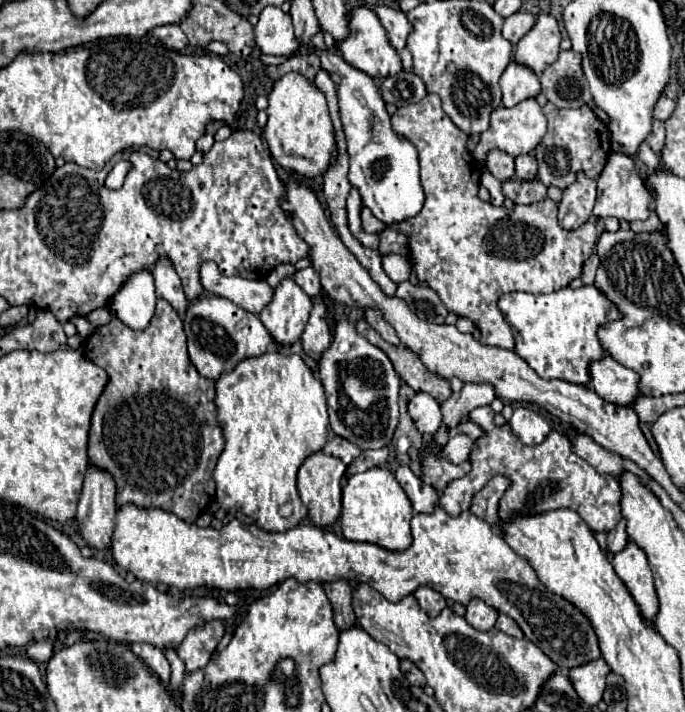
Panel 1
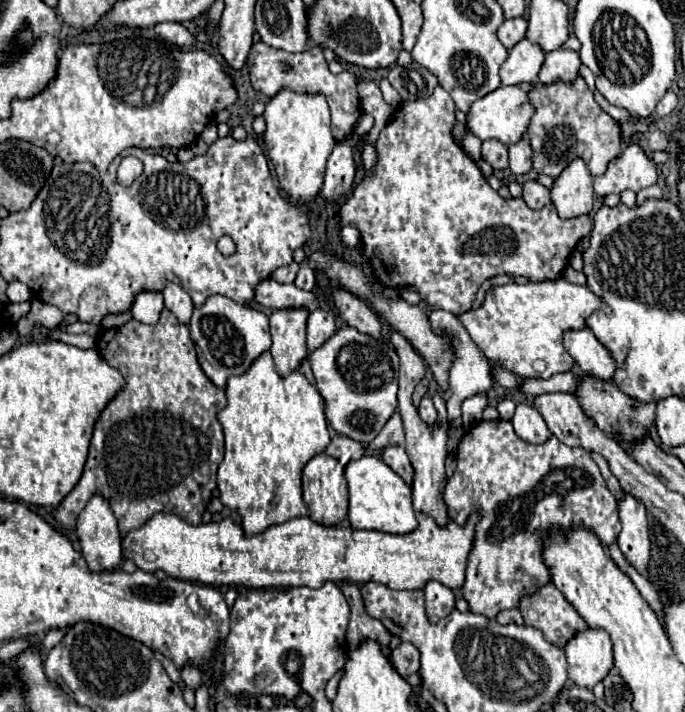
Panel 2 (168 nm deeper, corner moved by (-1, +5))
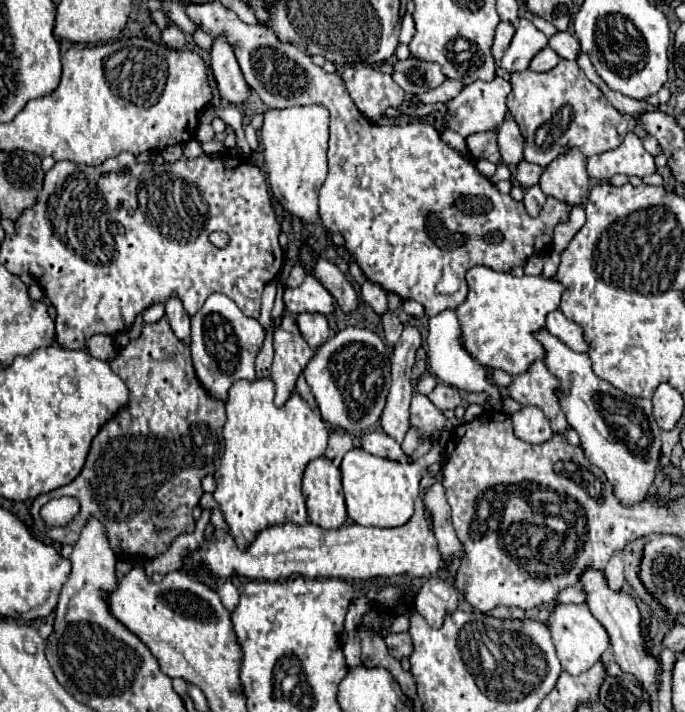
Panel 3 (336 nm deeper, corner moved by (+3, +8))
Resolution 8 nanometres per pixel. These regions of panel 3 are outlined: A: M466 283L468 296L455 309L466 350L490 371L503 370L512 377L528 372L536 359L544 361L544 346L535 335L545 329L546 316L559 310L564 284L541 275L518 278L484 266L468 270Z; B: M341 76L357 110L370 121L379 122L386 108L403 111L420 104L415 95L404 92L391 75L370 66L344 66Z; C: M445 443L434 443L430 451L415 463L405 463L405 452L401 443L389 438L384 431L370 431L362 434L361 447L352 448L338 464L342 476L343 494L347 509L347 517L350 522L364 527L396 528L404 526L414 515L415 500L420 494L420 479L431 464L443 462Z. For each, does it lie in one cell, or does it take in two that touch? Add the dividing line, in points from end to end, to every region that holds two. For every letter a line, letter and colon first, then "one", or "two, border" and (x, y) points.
A: one
B: one
C: two, border (360, 447), (387, 459), (404, 461)

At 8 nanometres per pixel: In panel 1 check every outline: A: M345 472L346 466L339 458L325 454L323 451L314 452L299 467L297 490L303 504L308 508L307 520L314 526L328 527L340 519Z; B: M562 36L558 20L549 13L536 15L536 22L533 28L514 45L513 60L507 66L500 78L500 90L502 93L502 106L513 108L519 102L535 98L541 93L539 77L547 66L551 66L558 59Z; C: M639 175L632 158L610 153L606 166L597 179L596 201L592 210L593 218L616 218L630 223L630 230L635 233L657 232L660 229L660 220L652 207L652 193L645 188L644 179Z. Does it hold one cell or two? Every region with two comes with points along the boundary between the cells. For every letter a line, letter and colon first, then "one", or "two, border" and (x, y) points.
A: one
B: two, border (512, 60), (528, 67), (538, 77)
C: two, border (652, 207), (645, 220), (633, 220), (630, 223)

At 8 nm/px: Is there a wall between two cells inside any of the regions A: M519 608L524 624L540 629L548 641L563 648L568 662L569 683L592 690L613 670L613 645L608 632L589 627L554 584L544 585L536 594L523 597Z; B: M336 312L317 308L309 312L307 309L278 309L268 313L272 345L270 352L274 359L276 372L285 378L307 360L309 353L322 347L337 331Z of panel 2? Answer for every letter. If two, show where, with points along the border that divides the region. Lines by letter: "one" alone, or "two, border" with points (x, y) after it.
A: two, border (588, 626), (578, 630), (563, 645), (563, 648)
B: two, border (309, 312), (306, 319), (306, 345), (309, 352)

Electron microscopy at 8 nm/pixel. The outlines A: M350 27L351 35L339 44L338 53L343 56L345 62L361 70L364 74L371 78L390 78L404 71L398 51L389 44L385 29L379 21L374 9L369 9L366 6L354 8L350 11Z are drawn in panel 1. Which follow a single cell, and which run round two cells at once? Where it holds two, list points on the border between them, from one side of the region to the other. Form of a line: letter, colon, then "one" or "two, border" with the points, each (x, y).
A: one

